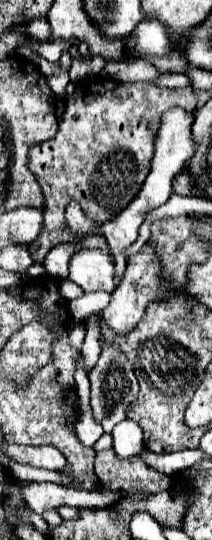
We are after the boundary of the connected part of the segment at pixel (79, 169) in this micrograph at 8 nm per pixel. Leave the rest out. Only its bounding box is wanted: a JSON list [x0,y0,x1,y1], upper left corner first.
[28,76,196,262]

